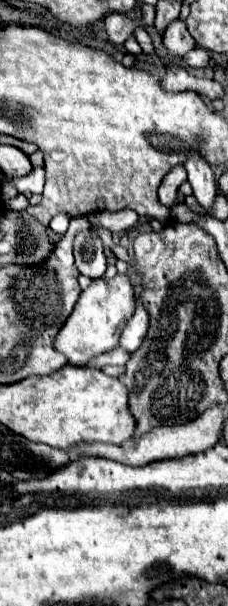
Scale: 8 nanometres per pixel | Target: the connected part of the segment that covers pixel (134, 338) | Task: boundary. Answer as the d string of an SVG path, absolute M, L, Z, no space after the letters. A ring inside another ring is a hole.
M136 295L136 311L134 311L134 315L130 317L130 321L126 323L124 331L122 331L120 345L122 345L126 351L130 351L130 353L136 351L136 349L140 347L140 343L144 341L148 327L150 327L148 311L146 311L142 299Z

